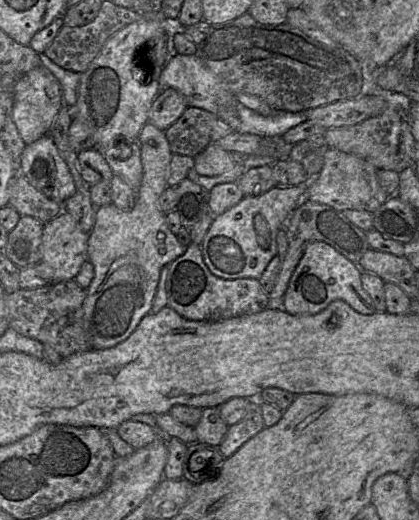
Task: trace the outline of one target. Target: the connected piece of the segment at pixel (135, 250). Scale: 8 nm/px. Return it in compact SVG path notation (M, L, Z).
M147 122L137 142L141 150L143 176L136 192L134 207L130 211L122 211L113 203L98 207L94 227L88 238L87 254L94 267L94 277L86 289L83 312L90 346L96 350L114 347L133 333L142 318L151 312L162 268L182 256L188 248L171 232L166 222L166 214L159 207L159 198L168 187L169 167L173 156L165 132Z

